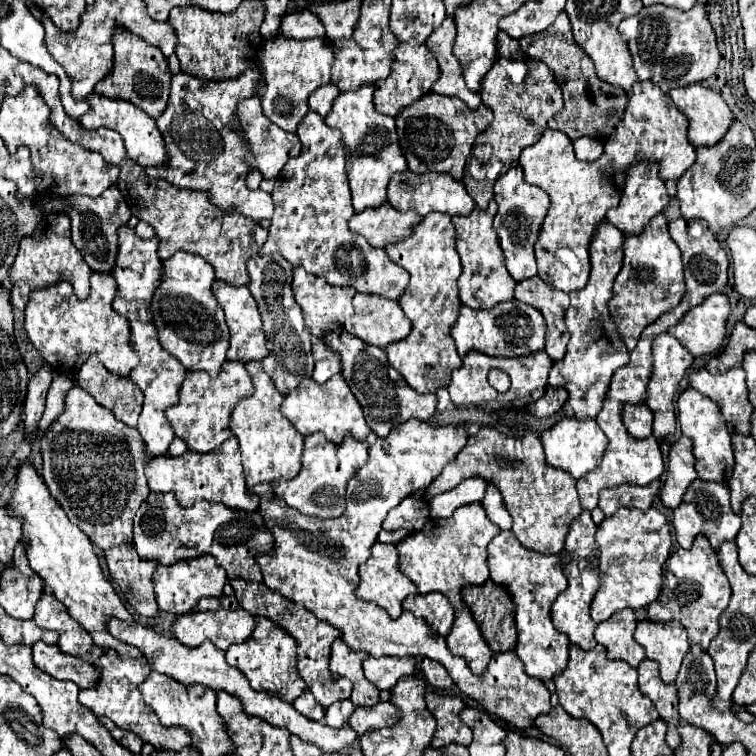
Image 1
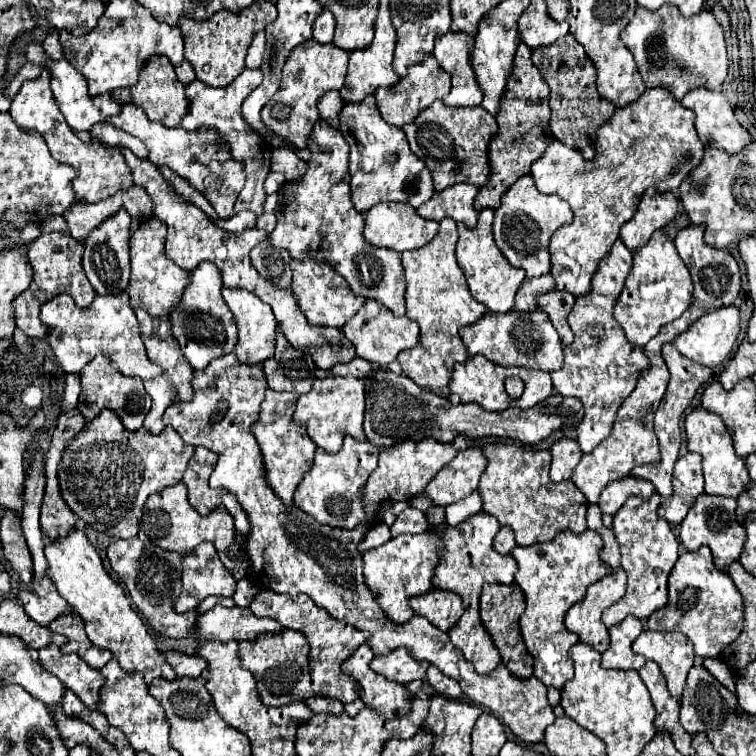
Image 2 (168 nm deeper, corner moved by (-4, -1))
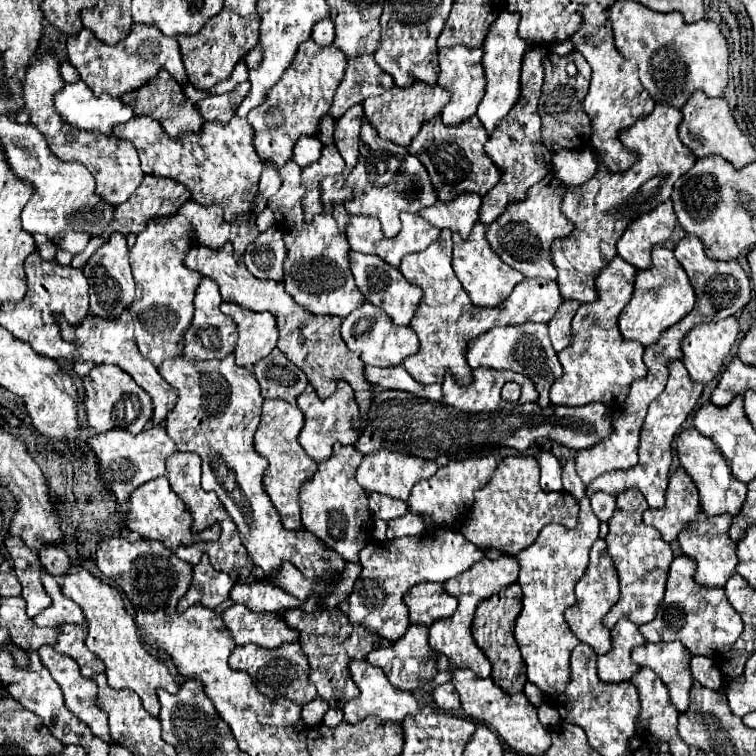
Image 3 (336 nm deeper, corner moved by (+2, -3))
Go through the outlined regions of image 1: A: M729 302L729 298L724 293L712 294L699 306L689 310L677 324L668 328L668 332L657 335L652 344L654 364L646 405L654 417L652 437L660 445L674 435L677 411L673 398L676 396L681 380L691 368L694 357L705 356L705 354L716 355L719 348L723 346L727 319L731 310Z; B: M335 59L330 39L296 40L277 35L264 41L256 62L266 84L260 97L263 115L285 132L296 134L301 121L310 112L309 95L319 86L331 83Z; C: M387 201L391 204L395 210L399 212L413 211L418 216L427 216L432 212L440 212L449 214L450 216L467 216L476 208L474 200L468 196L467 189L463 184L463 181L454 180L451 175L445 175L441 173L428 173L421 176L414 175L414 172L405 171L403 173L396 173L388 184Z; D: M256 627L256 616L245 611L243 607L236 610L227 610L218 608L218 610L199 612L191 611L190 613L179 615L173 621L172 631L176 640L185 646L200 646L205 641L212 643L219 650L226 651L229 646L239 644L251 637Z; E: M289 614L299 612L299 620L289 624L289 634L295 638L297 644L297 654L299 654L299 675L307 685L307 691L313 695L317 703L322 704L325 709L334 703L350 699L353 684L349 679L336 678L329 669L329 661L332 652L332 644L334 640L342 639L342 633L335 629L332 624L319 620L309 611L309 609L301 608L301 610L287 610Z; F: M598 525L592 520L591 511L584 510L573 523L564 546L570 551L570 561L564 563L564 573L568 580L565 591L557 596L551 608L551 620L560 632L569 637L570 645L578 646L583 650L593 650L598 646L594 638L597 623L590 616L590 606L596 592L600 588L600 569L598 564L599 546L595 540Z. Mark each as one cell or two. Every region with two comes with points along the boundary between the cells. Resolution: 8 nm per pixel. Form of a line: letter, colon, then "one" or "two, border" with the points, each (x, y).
A: two, border (667, 332), (680, 345), (694, 356)
B: one
C: one
D: one
E: one
F: one

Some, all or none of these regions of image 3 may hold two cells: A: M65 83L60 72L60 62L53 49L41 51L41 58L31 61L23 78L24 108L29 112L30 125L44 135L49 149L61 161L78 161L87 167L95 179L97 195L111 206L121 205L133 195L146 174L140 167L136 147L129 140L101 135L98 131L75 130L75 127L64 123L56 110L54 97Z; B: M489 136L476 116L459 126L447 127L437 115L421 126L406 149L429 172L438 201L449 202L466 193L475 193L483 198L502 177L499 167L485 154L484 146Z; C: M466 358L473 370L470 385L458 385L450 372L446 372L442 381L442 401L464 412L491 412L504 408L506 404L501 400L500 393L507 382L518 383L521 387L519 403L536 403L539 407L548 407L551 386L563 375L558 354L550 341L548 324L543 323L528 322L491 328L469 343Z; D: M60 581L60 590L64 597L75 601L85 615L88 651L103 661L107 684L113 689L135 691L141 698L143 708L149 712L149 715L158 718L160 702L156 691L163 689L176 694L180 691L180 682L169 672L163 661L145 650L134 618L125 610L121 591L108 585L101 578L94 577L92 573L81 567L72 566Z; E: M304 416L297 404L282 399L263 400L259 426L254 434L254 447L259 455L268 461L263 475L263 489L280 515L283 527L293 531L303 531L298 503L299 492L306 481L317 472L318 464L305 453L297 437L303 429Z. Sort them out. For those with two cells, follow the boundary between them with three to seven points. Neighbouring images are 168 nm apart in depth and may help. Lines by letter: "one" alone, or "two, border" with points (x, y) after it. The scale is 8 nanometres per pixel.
A: one
B: one
C: two, border (473, 370), (485, 366), (495, 370), (508, 369), (524, 374), (536, 388), (536, 402)
D: one
E: one

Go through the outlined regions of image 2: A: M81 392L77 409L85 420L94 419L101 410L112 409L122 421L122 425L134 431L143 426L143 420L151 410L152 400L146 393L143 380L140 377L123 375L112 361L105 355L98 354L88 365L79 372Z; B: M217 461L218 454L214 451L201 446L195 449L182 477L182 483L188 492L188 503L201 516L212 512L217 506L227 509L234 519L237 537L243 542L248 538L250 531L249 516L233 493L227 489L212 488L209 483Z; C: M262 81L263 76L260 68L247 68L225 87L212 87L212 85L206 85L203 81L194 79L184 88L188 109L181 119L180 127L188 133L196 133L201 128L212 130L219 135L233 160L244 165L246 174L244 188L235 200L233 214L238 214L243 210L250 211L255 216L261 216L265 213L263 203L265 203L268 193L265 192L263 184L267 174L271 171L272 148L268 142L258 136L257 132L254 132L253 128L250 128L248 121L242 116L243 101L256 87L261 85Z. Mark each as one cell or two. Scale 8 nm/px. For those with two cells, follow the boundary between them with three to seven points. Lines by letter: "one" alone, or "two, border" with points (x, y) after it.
A: one
B: one
C: one

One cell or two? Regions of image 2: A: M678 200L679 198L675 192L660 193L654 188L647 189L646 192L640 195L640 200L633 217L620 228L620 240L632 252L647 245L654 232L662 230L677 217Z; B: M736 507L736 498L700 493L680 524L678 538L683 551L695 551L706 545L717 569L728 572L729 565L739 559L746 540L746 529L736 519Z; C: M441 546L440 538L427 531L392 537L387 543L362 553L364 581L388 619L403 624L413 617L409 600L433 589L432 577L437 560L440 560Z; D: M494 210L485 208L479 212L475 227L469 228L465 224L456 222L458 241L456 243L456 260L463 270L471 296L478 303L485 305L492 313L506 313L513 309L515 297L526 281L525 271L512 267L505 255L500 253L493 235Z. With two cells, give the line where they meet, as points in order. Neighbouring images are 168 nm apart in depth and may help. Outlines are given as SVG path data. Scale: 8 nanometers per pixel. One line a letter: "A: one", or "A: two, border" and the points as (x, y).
A: one
B: one
C: one
D: one

